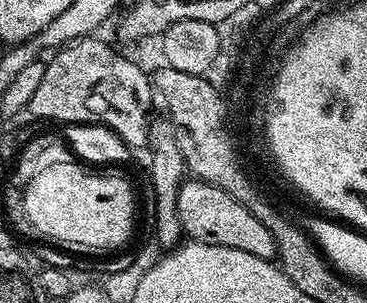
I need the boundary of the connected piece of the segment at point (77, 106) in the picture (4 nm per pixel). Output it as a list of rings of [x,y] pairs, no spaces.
[[[87,37],[55,50],[44,69],[43,80],[32,94],[29,113],[38,119],[55,119],[61,125],[103,123],[131,148],[145,148],[152,139],[150,106],[156,103],[151,76],[138,63],[113,51],[99,37]]]

